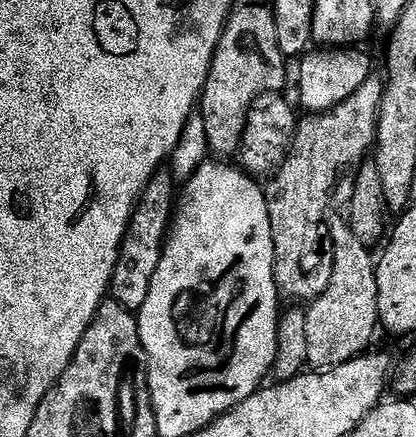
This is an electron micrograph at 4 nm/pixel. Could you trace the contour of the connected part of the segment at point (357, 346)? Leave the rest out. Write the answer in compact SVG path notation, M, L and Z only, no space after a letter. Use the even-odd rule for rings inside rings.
M330 219L327 227L331 237L333 253L333 273L327 290L319 299L312 301L306 311L307 320L307 358L309 368L313 370L332 370L335 366L343 366L343 362L351 362L356 356L362 355L370 347L373 335L379 332L379 286L377 285L377 265L372 256L370 245L359 242L351 230L348 219Z

